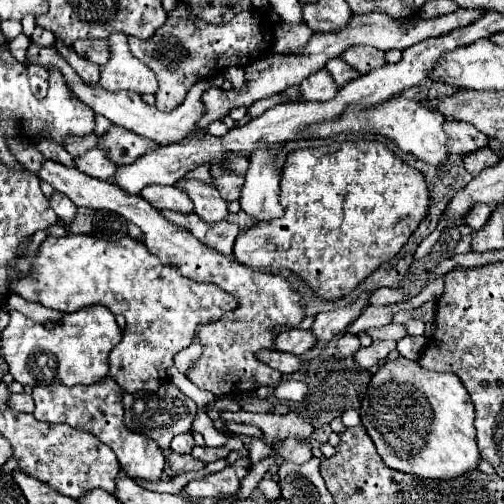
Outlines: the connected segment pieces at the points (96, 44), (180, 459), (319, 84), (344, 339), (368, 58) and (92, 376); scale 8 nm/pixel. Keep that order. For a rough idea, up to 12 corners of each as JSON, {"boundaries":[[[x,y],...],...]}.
{"boundaries":[[[107,39],[75,41],[73,49],[97,65],[109,61]],[[171,455],[169,465],[175,473],[199,471],[205,463],[191,455]],[[327,69],[301,81],[305,101],[329,101],[339,87]],[[345,333],[337,341],[339,355],[351,357],[361,347],[359,337]],[[351,47],[339,57],[361,75],[385,65],[375,47]],[[107,307],[53,329],[9,311],[1,353],[21,385],[107,377],[121,329]]]}

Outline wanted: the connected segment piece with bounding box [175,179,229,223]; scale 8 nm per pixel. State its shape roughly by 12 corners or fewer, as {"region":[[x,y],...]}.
{"region":[[181,179],[175,187],[189,193],[195,213],[217,223],[229,215],[227,201],[213,185]]}

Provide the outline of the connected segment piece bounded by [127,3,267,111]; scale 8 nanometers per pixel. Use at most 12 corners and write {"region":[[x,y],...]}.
{"region":[[185,3],[151,39],[129,37],[175,109],[199,79],[267,47],[253,11],[213,25]]}

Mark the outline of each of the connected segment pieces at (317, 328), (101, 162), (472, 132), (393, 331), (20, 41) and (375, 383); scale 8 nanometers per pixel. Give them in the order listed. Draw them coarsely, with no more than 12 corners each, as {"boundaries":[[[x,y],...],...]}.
{"boundaries":[[[369,295],[353,305],[319,313],[313,321],[315,347],[343,333],[369,305]],[[95,147],[73,159],[75,167],[95,179],[111,179],[115,163]],[[445,121],[447,149],[461,157],[487,145],[487,137],[463,121]],[[397,323],[367,329],[373,341],[399,341],[407,337],[407,329]],[[19,35],[9,43],[13,55],[27,65],[25,53],[31,45],[27,35]],[[397,357],[361,421],[391,469],[453,479],[479,463],[469,393]]]}

